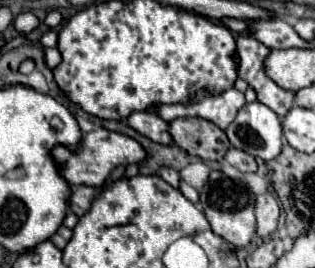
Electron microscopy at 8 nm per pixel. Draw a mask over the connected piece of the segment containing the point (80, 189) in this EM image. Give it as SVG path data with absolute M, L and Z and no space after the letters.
M73 186L73 194L69 198L69 210L77 216L85 214L85 210L89 210L91 200L97 198L97 194L101 194L99 188L93 186Z

